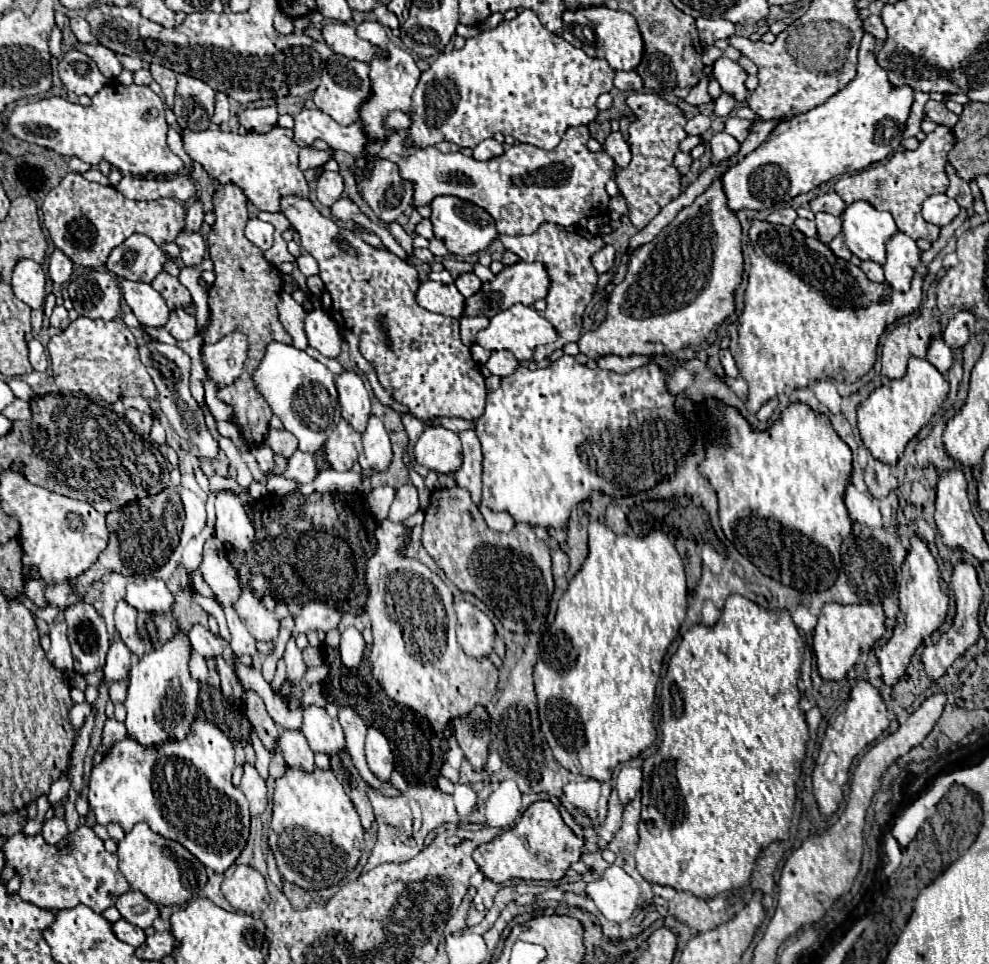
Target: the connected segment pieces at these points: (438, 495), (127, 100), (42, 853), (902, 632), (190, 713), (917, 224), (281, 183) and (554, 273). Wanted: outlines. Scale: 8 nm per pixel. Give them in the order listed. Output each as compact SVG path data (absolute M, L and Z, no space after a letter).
M441 488L431 492L421 540L425 540L425 550L445 576L461 592L471 592L485 602L505 630L527 634L545 624L547 604L553 594L551 554L529 524L517 524L511 532L499 534L487 528L465 488Z
M111 82L93 96L91 106L71 104L59 96L17 106L7 130L19 140L55 150L61 156L77 156L87 164L107 160L121 174L173 176L183 168L179 156L167 146L165 104L149 86L125 86Z
M79 826L57 846L49 846L41 834L15 834L3 844L3 852L5 864L15 868L15 872L21 876L19 896L37 904L39 908L63 910L83 904L101 914L129 890L123 874L117 868L117 856L103 848L103 840L89 826Z
M913 536L909 554L903 564L903 580L899 586L899 610L901 612L897 614L897 624L895 624L893 636L881 650L875 652L879 666L881 666L883 684L893 686L903 676L915 650L923 644L925 638L929 638L945 622L947 602L949 602L947 586L941 586L941 572L937 568L935 558L931 556L931 552L923 540Z
M181 630L181 640L167 640L159 650L153 650L131 666L127 698L123 702L127 710L127 738L137 740L141 746L161 746L189 734L199 708L199 682L189 672L189 658L191 644L187 632Z
M937 126L927 138L919 144L917 150L903 150L895 152L891 160L885 160L881 164L873 164L857 174L843 176L835 182L835 192L847 202L853 204L857 200L865 200L873 204L877 210L887 210L893 214L893 220L897 228L911 236L911 238L925 238L929 242L935 242L939 238L939 228L933 224L925 222L921 216L921 204L927 196L947 192L949 188L949 178L945 174L945 164L947 164L947 154L953 148L955 138L947 126Z
M275 126L267 134L247 132L241 136L207 128L197 134L183 134L183 144L193 162L199 162L205 172L217 178L221 184L239 186L257 210L279 212L279 200L283 196L309 198L307 180L297 166L299 146L293 142L293 130Z
M541 224L539 230L531 236L501 236L501 242L505 244L507 250L515 252L525 262L543 262L551 276L551 288L547 294L547 310L543 312L543 316L557 328L559 338L551 344L535 348L533 360L539 362L543 358L549 358L553 350L579 340L581 324L583 324L581 316L583 316L585 306L593 298L593 292L597 286L597 272L591 264L591 256L599 252L605 246L605 242L601 240L599 234L595 238L595 234L591 234L585 228L565 230L557 224Z

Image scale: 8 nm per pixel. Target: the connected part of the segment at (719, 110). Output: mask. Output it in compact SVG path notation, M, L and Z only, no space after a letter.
M721 94L721 98L715 100L713 114L715 114L715 116L727 116L733 108L735 108L735 100L729 98L729 94Z

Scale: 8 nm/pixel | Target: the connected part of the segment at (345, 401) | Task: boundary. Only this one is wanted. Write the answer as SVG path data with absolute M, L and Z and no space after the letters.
M343 372L337 376L335 384L339 390L339 406L343 418L353 426L353 430L363 434L371 416L371 400L363 380L355 372Z

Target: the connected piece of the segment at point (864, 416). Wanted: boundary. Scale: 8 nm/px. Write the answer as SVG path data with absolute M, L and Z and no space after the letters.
M911 356L907 374L901 380L889 380L881 388L873 390L871 396L857 410L859 434L871 456L889 466L895 466L907 442L913 440L925 424L929 424L929 420L941 408L947 396L949 382L943 378L943 374L927 360Z

